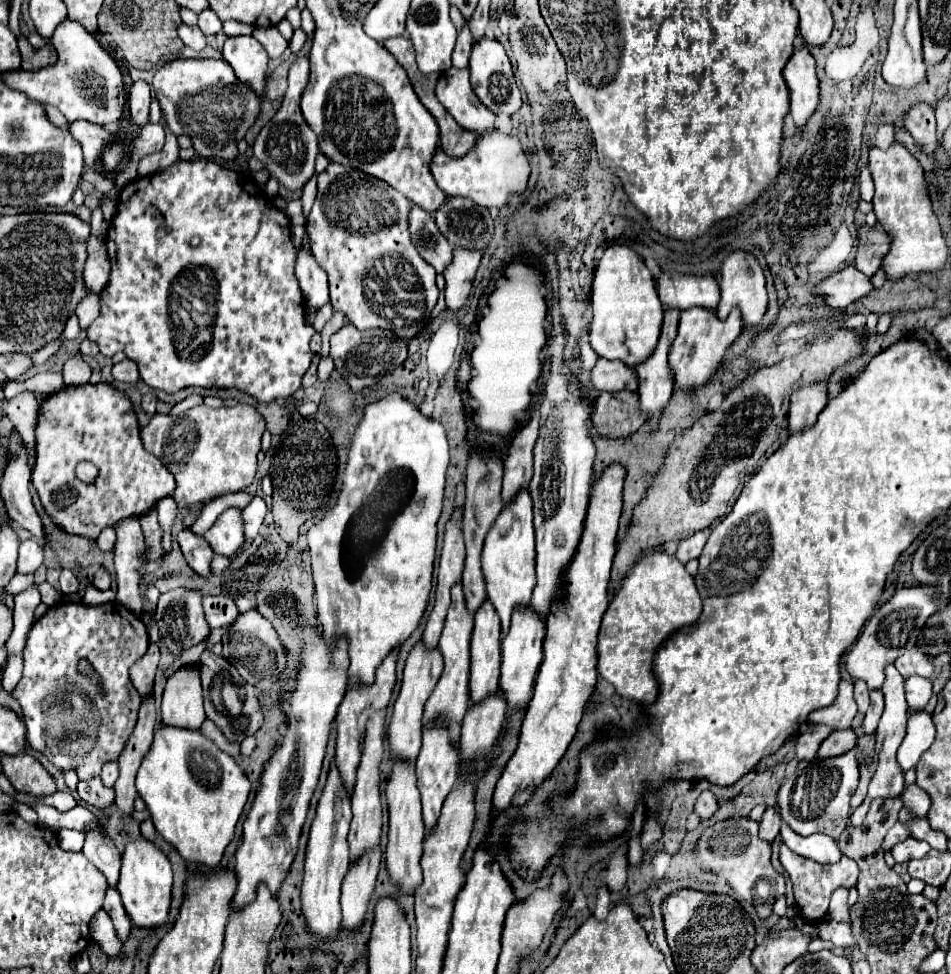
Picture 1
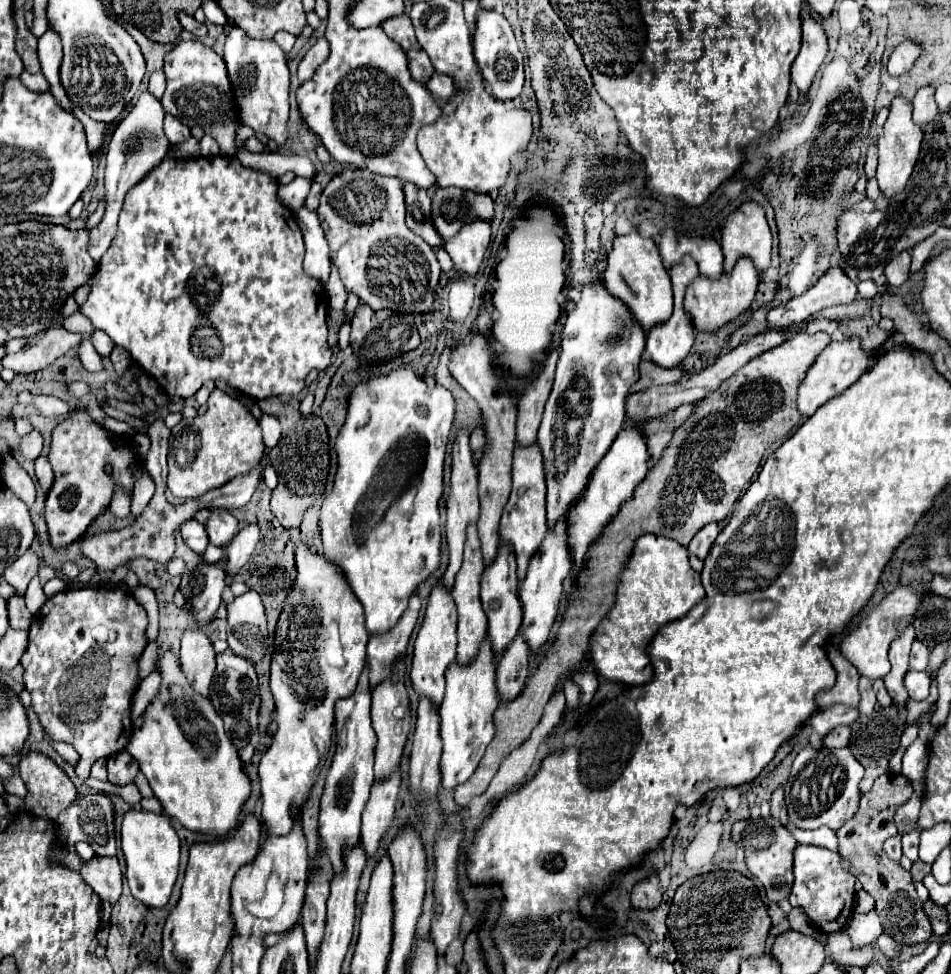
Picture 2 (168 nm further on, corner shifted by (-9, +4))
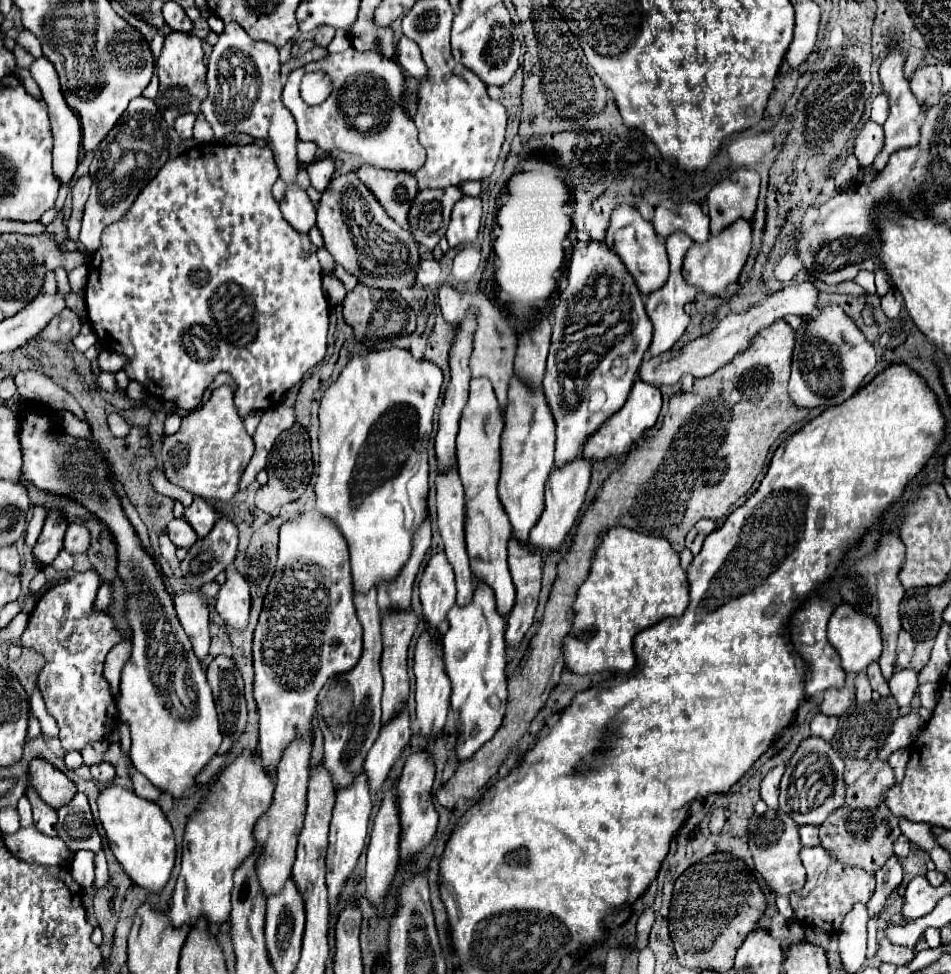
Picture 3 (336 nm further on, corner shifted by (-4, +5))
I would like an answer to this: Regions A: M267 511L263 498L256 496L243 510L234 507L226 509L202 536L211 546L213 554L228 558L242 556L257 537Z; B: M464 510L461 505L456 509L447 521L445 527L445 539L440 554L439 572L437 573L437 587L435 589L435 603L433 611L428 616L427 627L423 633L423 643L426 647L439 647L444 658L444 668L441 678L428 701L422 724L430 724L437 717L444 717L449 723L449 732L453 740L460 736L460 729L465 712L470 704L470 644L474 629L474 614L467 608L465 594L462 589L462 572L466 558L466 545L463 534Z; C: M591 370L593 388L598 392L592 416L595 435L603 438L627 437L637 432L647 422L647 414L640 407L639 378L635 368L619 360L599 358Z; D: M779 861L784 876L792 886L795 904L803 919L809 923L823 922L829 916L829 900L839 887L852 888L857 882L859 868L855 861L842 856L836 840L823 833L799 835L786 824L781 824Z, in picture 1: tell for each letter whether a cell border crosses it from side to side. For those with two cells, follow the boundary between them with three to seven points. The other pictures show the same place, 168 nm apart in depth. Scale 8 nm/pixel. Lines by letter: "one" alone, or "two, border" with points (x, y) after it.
A: two, border (242, 510), (240, 515), (243, 526), (243, 543), (236, 552), (236, 555)
B: two, border (461, 580), (457, 580), (450, 587), (450, 603), (437, 641), (438, 645)
C: two, border (598, 392), (623, 389), (637, 392)
D: two, border (782, 844), (785, 844), (802, 856), (820, 863), (834, 862), (842, 856)

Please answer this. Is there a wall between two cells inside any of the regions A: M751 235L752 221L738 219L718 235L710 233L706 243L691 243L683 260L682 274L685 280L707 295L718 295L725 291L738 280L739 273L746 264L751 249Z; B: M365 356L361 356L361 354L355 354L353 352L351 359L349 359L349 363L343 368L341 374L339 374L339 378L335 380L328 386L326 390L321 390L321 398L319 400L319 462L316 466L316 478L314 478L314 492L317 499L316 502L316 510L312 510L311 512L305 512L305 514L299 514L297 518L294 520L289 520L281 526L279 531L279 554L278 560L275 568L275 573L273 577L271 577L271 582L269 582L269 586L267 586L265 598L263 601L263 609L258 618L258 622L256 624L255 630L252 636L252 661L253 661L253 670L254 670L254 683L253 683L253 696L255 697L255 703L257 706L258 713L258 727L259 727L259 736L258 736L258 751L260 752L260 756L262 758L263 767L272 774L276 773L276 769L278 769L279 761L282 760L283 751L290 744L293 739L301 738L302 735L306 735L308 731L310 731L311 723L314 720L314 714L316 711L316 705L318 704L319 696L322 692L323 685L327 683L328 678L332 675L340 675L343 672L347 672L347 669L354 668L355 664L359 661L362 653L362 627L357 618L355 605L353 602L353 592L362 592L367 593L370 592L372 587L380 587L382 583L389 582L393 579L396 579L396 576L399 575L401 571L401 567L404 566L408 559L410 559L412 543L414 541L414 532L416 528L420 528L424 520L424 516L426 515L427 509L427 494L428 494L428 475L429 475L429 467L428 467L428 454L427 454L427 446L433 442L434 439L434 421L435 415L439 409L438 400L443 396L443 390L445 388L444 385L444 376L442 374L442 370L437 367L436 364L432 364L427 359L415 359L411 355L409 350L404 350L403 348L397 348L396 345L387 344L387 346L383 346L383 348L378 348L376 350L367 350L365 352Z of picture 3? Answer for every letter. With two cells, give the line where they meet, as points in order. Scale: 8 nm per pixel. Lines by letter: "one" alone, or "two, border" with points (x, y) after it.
A: one
B: two, border (315, 510), (329, 518), (346, 541), (351, 583), (354, 590)

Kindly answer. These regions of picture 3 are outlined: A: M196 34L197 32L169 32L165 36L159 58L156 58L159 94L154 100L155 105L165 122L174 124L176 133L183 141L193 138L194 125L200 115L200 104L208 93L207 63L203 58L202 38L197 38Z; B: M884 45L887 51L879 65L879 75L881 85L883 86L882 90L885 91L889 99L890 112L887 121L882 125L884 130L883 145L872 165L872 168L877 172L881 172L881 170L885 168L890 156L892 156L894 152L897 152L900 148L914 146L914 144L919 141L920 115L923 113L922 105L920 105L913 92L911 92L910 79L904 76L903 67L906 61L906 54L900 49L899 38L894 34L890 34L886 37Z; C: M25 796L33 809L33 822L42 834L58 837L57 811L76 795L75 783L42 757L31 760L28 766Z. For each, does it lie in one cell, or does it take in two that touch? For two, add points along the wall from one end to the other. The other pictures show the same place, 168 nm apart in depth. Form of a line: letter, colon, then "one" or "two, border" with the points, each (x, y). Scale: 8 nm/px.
A: two, border (197, 115), (192, 111), (188, 111), (180, 115), (174, 123)
B: one
C: two, border (28, 780), (36, 794), (55, 810)

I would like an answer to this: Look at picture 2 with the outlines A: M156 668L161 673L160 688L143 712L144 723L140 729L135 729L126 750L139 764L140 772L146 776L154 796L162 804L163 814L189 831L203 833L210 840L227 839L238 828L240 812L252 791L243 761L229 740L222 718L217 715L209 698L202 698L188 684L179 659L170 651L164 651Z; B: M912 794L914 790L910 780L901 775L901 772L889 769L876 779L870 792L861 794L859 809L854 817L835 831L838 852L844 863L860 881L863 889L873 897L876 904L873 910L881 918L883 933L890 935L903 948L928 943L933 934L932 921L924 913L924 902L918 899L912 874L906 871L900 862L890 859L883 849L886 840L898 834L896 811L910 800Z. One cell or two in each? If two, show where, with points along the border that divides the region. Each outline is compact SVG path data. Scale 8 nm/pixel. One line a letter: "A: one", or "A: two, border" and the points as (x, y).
A: one
B: one

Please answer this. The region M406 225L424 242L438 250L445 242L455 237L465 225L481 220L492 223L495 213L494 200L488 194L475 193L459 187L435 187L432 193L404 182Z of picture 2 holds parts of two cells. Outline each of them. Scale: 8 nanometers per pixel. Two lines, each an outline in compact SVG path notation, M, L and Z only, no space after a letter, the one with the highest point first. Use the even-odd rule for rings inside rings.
M404 182L406 225L424 242L438 250L445 245L444 239L437 234L432 219L432 193L416 187L410 182Z
M435 187L431 198L433 225L444 242L455 237L460 229L473 221L481 220L491 224L494 219L495 201L488 194L459 187Z

